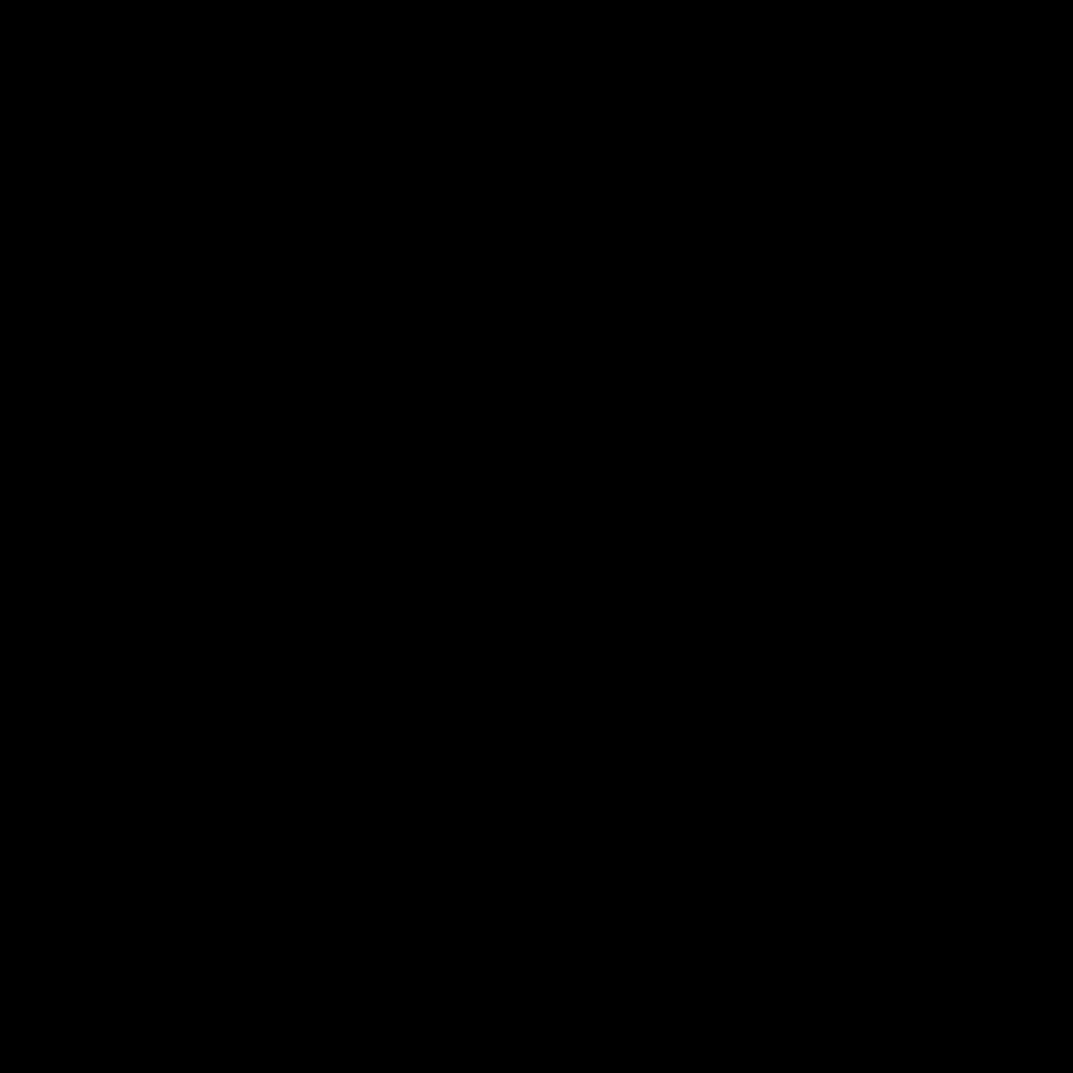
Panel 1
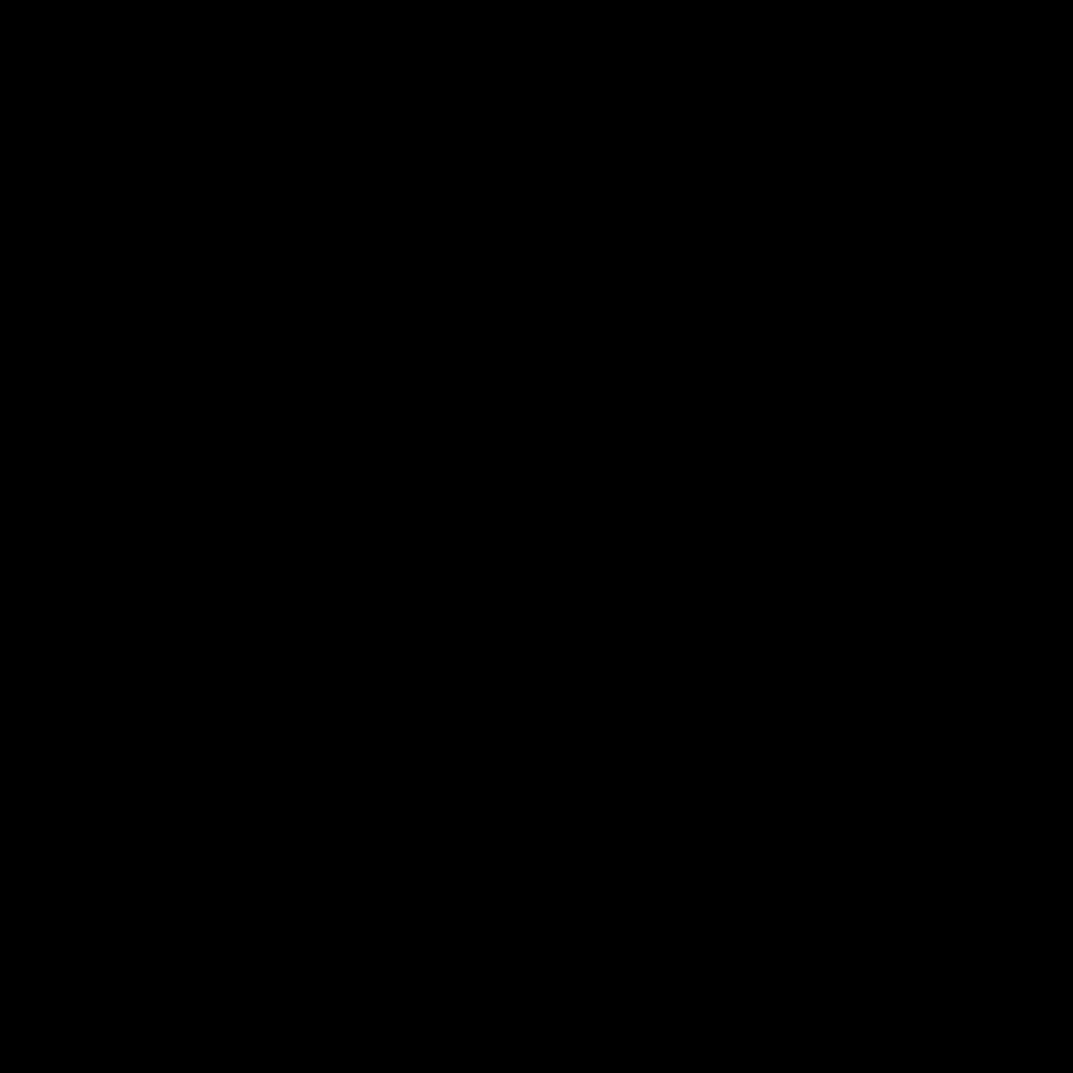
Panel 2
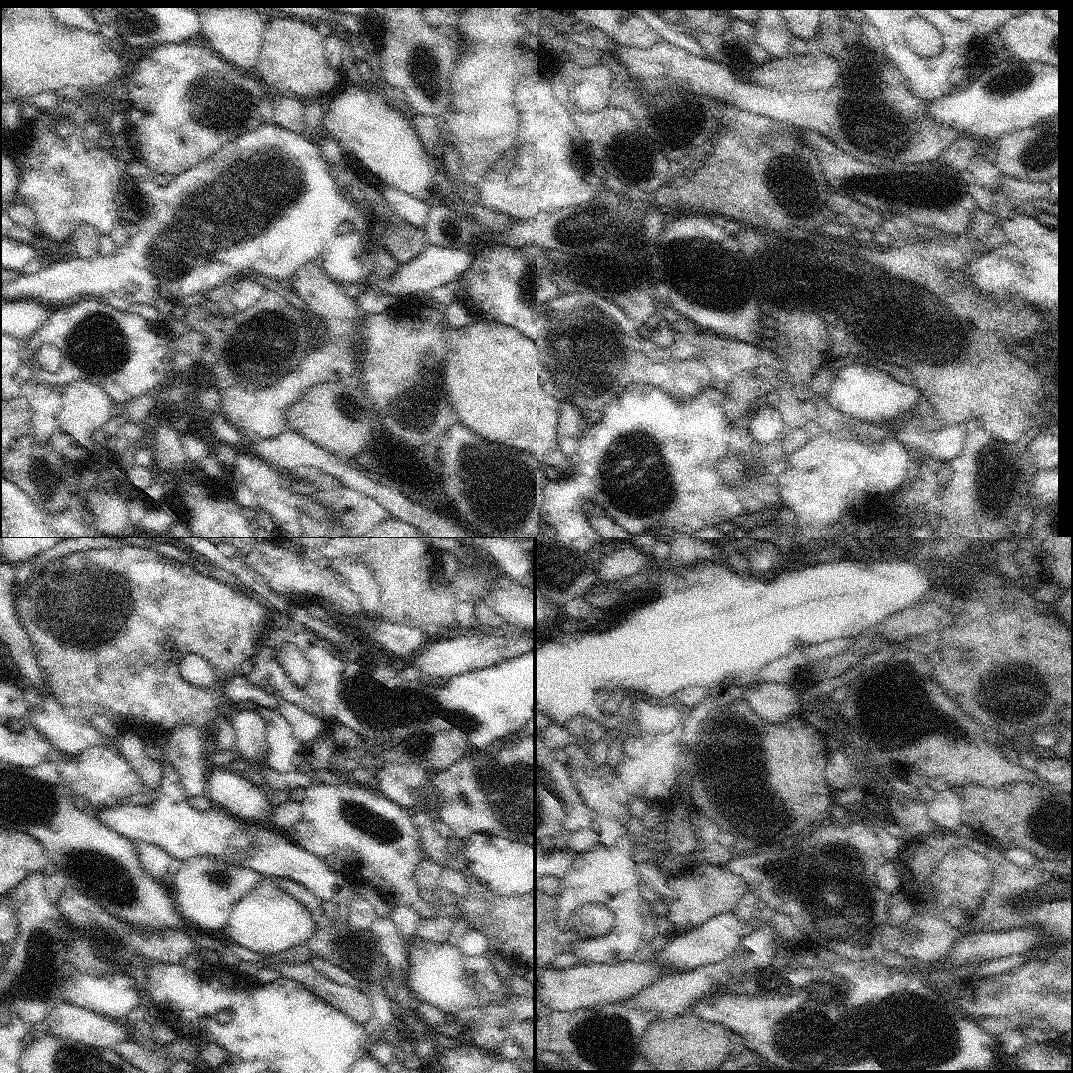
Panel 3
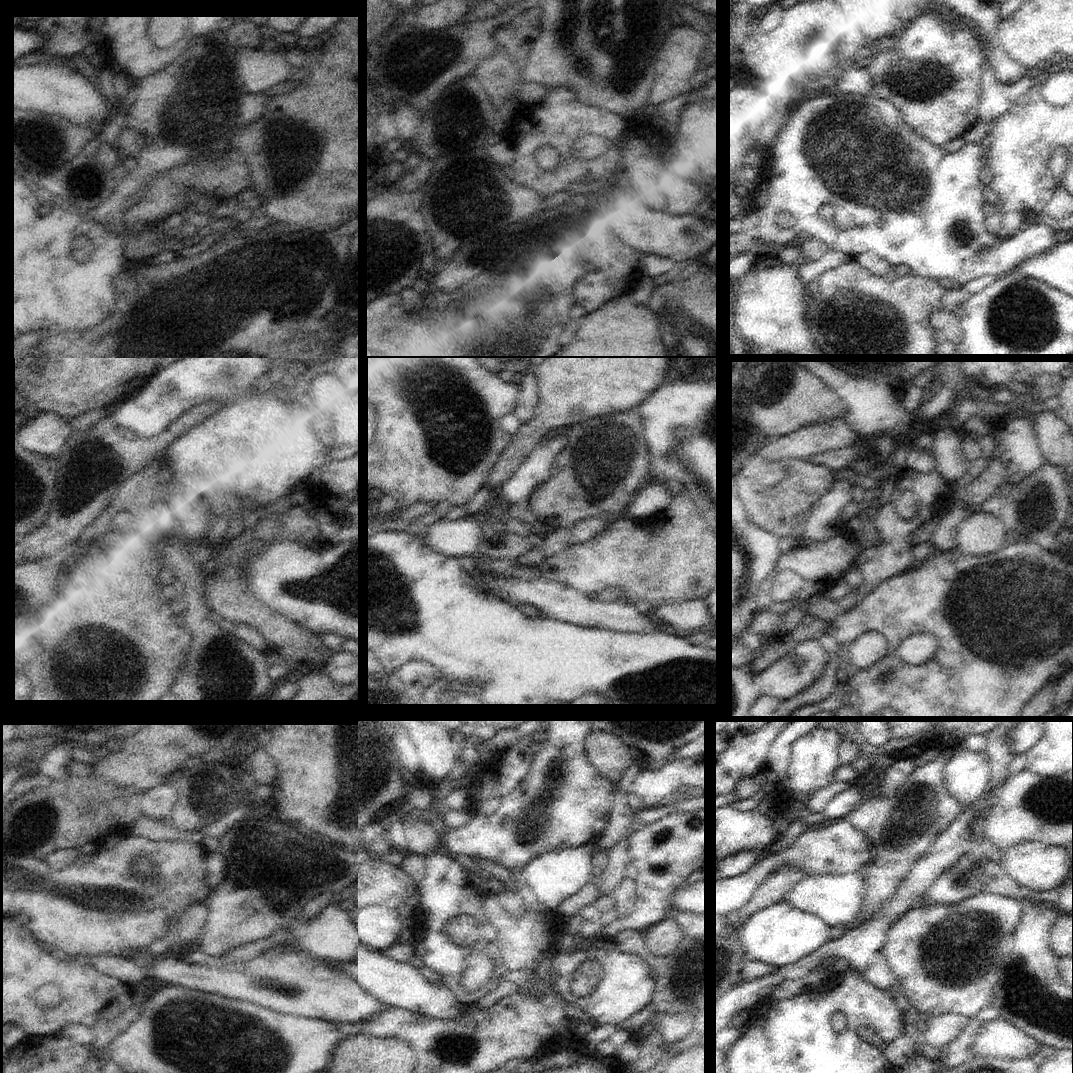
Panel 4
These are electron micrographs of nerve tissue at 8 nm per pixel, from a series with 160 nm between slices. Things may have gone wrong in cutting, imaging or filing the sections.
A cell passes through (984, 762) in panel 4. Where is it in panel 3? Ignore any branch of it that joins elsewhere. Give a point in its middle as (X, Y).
(100, 775)

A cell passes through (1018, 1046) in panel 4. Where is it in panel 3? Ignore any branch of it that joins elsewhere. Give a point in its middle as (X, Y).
(67, 1022)

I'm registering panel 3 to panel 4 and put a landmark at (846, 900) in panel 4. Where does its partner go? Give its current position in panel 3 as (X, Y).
(214, 889)

